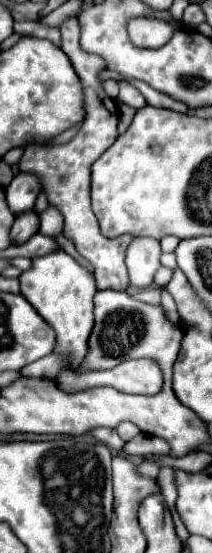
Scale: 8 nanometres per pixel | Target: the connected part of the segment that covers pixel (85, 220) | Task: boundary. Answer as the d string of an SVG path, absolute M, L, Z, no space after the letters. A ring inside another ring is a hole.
M77 16L65 20L59 26L59 30L61 30L61 48L71 58L73 68L77 70L77 74L83 82L83 88L87 90L87 116L85 116L79 132L67 144L61 144L61 146L29 144L29 146L25 146L23 156L19 160L19 170L33 172L33 174L41 176L43 192L47 194L47 202L51 206L55 206L65 218L63 234L75 244L77 252L93 264L97 288L99 290L105 290L105 288L125 290L129 286L127 266L125 266L125 250L127 250L129 242L133 240L133 236L129 236L129 234L119 236L119 238L103 236L99 232L97 216L91 210L91 198L89 198L91 166L117 138L117 102L105 94L103 82L99 80L99 74L103 70L107 70L107 62L101 56L89 54L81 48L81 44L79 44L81 28L79 28Z

